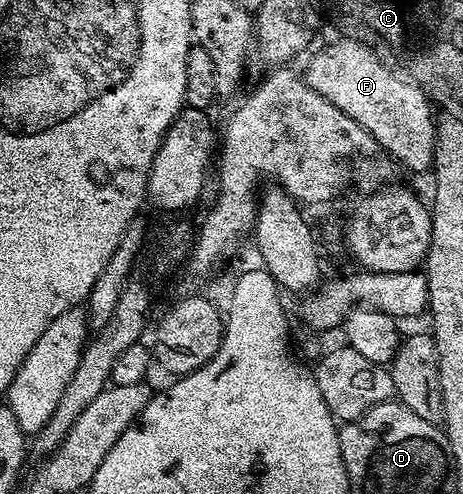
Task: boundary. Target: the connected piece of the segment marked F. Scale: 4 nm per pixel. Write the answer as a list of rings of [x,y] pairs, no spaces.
[[[348,36],[342,37],[343,40],[339,40],[337,42],[333,42],[327,45],[325,48],[321,49],[319,52],[315,53],[311,60],[307,64],[307,68],[305,72],[303,71],[303,79],[307,86],[309,86],[313,91],[317,94],[321,95],[323,99],[327,99],[330,103],[333,103],[335,107],[339,108],[339,110],[345,112],[347,116],[351,119],[355,120],[355,122],[361,124],[362,127],[365,127],[367,131],[370,132],[371,138],[374,139],[376,143],[380,146],[382,151],[387,150],[388,154],[393,156],[399,163],[403,164],[407,169],[413,172],[419,172],[421,170],[430,171],[432,169],[434,160],[435,160],[435,123],[436,121],[431,118],[431,106],[432,103],[429,101],[427,103],[427,98],[423,95],[421,89],[409,80],[405,80],[405,82],[397,82],[392,74],[392,72],[383,64],[381,64],[376,51],[365,43],[362,43],[358,40],[352,39]]]

